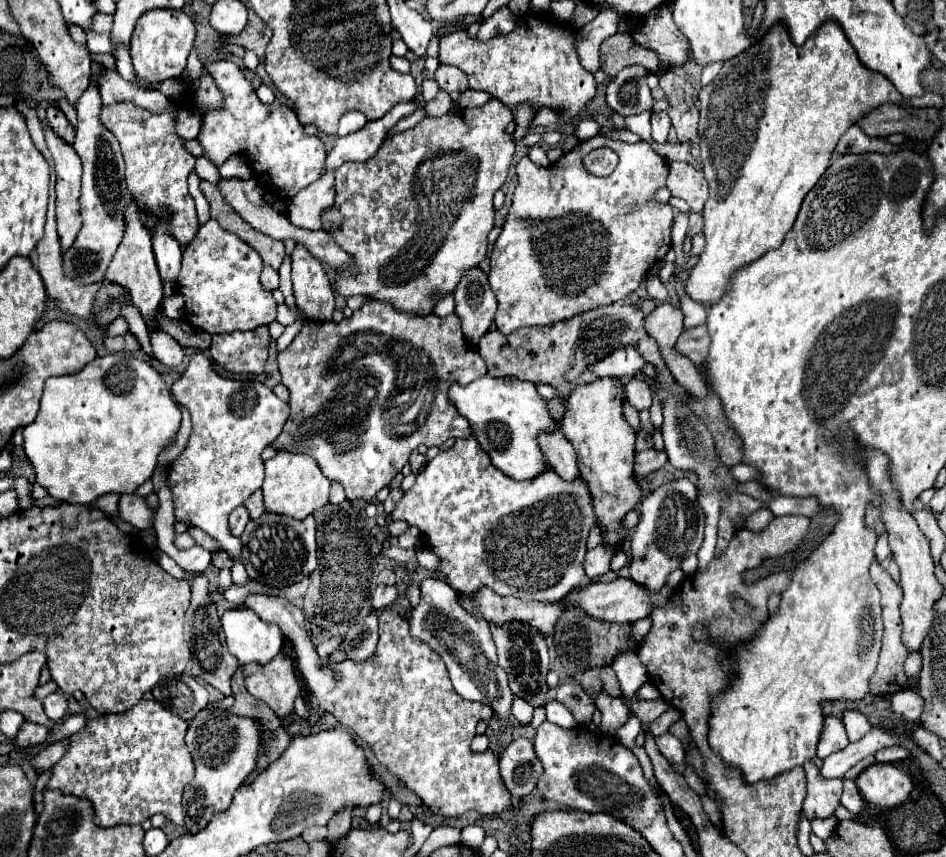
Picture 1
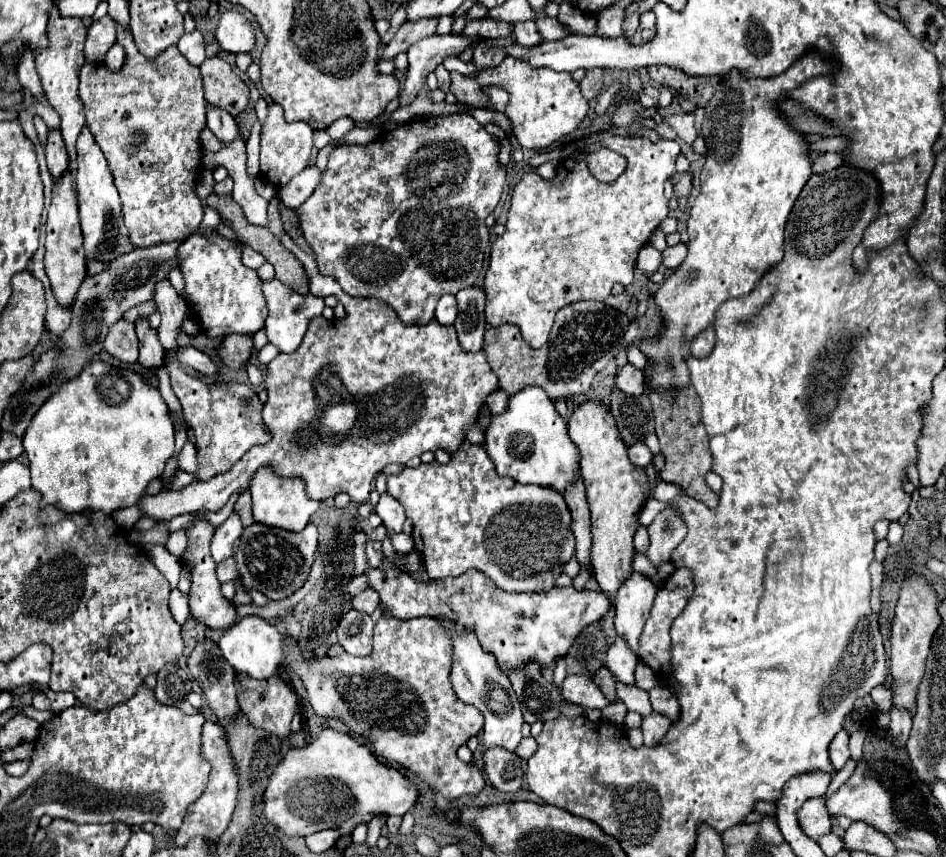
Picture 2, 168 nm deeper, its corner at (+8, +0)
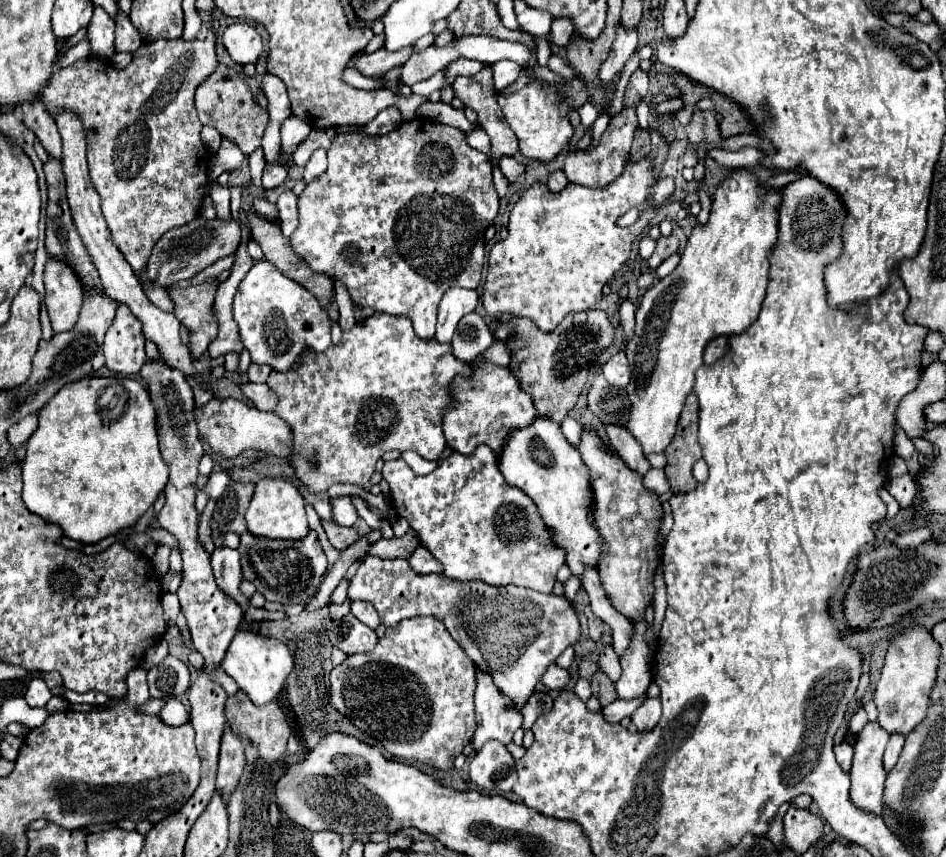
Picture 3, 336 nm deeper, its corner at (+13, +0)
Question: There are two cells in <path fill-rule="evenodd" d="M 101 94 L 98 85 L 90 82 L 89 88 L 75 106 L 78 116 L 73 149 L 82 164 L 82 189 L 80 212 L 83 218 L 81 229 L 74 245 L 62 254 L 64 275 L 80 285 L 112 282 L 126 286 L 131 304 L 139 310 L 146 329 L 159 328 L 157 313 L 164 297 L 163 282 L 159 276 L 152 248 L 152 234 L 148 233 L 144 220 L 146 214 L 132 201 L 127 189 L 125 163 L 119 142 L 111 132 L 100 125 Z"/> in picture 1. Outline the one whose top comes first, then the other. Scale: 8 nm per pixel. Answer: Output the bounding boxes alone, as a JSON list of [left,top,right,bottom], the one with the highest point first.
[[62,82,132,285],[104,201,164,330]]

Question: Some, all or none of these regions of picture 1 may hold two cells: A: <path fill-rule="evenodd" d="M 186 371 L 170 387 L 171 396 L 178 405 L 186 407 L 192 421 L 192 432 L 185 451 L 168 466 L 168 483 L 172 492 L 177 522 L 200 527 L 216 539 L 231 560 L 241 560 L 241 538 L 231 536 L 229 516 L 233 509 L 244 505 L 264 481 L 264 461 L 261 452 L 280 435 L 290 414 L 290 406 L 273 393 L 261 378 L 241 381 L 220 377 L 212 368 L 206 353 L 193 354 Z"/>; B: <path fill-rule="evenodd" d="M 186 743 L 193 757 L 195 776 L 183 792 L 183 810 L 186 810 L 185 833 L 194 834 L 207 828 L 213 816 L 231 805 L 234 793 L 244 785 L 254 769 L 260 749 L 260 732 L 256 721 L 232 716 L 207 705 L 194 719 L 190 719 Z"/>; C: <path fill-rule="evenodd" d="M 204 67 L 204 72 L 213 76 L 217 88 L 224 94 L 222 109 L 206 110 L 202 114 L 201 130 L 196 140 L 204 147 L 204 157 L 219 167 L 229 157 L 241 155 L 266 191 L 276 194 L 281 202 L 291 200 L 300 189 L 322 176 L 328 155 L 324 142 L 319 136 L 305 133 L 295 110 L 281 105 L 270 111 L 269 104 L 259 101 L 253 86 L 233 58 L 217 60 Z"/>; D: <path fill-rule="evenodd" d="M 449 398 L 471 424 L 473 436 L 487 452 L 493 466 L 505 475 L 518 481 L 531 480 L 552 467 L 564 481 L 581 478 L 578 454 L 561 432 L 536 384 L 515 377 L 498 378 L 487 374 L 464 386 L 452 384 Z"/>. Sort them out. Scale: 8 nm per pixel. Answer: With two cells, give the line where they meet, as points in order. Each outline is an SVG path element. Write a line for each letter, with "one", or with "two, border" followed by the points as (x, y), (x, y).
A: one
B: one
C: one
D: two, border (558, 426), (553, 432), (544, 432), (537, 440), (545, 454), (546, 460), (551, 466)

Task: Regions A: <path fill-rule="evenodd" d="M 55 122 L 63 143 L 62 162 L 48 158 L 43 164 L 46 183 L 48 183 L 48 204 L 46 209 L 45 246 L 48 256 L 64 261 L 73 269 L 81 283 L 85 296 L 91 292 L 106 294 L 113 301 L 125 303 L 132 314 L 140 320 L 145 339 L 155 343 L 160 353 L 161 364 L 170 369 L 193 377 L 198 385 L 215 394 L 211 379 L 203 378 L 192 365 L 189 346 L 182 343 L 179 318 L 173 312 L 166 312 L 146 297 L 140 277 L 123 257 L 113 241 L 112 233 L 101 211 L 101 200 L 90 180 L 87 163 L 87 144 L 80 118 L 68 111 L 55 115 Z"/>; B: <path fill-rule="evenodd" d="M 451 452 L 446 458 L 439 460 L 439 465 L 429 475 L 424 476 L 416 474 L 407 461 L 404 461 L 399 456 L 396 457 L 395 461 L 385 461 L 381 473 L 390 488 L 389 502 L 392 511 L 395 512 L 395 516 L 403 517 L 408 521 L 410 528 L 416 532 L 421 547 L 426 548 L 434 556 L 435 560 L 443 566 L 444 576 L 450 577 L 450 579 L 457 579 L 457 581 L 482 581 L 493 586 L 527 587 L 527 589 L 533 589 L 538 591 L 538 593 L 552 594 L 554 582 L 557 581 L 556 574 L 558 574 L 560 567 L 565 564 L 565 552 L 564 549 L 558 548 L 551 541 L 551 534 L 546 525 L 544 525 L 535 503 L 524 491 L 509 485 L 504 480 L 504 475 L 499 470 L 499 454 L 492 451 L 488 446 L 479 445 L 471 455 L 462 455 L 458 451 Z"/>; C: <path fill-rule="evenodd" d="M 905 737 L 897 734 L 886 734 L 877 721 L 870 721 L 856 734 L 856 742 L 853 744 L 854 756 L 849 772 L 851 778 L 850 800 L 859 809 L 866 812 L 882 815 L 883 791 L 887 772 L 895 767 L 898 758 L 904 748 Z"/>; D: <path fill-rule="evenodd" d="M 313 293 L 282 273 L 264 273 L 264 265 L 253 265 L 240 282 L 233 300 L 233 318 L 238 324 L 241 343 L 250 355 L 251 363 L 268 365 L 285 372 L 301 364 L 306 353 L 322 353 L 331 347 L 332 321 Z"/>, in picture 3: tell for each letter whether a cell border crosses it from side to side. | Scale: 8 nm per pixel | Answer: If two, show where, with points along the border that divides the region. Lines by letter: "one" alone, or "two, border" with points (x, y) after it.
A: two, border (62, 162), (66, 199), (73, 225), (82, 244), (90, 255), (105, 293)
B: one
C: two, border (890, 735), (882, 754), (882, 766), (887, 771)
D: one

